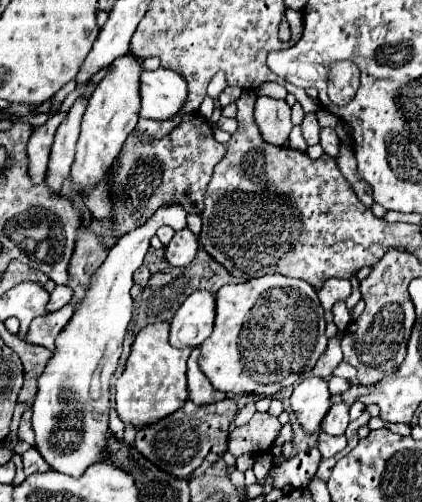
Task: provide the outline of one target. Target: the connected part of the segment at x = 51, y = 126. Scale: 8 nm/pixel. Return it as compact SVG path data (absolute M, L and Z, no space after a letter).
M65 111L63 113L57 113L53 117L49 117L49 121L41 127L35 127L33 129L33 135L31 135L31 141L29 141L29 175L31 175L31 181L33 185L39 185L43 183L45 179L45 171L47 171L47 161L49 161L49 151L51 151L51 145L53 145L53 135L57 131L57 127L61 125L61 121L65 119Z

